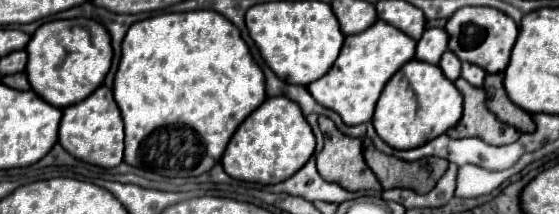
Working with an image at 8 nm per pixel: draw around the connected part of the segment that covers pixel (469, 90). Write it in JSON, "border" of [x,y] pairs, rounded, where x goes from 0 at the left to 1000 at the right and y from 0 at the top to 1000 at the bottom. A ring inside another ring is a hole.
{"border":[[[819,364],[816,411],[830,449],[830,533],[819,561],[816,589],[809,589],[798,626],[805,645],[834,645],[834,636],[855,636],[866,664],[880,682],[902,682],[916,673],[930,645],[930,617],[919,589],[909,589],[894,570],[866,486],[869,439],[862,411],[848,411],[830,364]]]}

